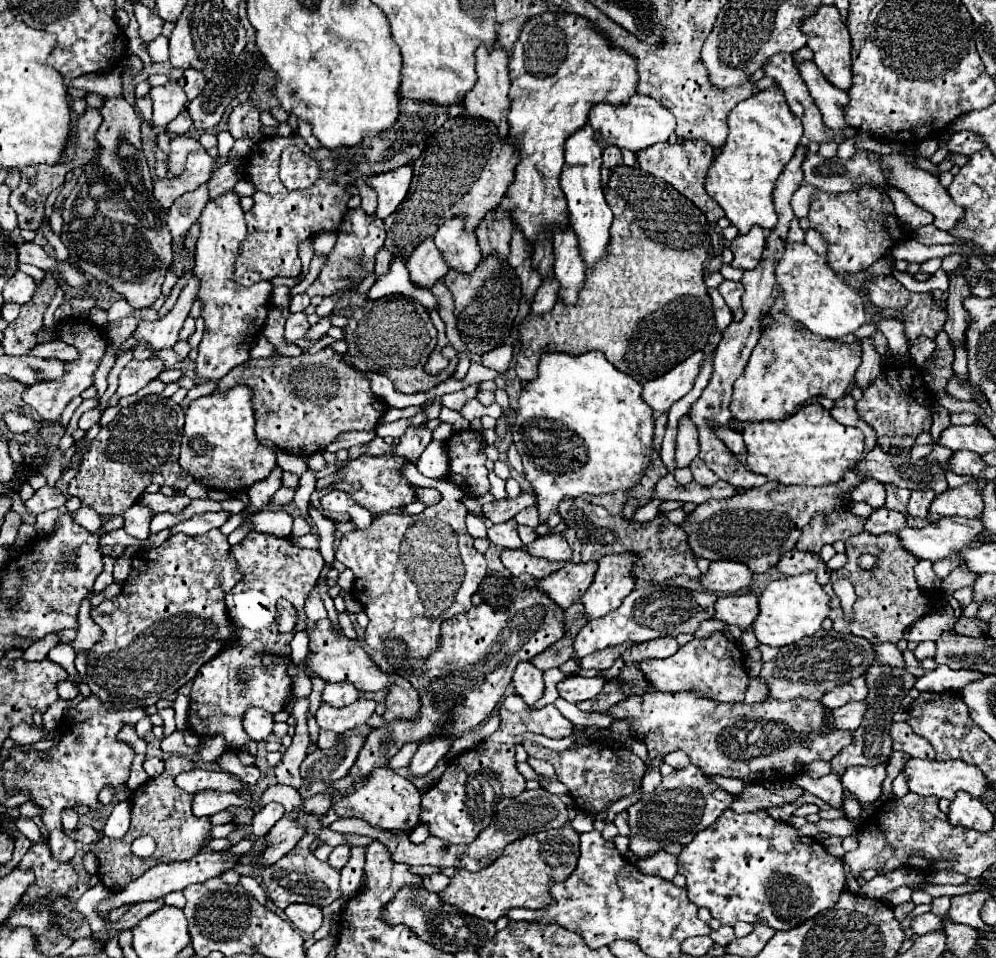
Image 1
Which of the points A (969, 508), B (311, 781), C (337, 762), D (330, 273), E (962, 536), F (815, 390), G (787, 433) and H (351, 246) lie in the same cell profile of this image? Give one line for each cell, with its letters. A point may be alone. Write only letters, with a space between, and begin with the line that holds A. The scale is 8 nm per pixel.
A
B C
D H
E
F
G

